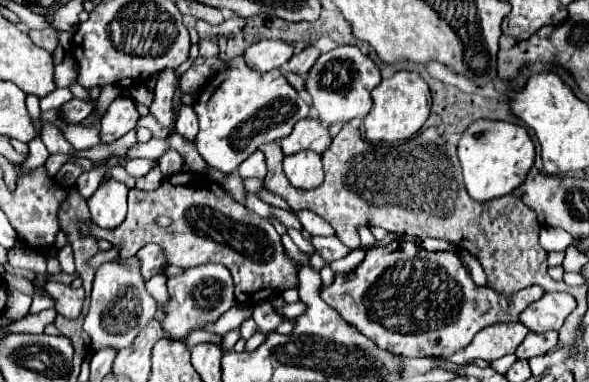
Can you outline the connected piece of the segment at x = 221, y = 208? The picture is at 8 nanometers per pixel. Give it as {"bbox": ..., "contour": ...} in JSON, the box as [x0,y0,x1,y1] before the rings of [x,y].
{"bbox":[81,172,299,306],"contour":[[[179,172],[167,176],[153,192],[131,190],[125,222],[115,230],[101,230],[95,224],[81,226],[85,236],[105,238],[111,244],[123,244],[121,256],[135,256],[149,242],[165,250],[169,264],[193,268],[199,264],[223,264],[235,282],[235,300],[255,306],[289,288],[299,286],[297,262],[285,254],[281,236],[269,220],[235,202],[217,182],[197,172]]]}

